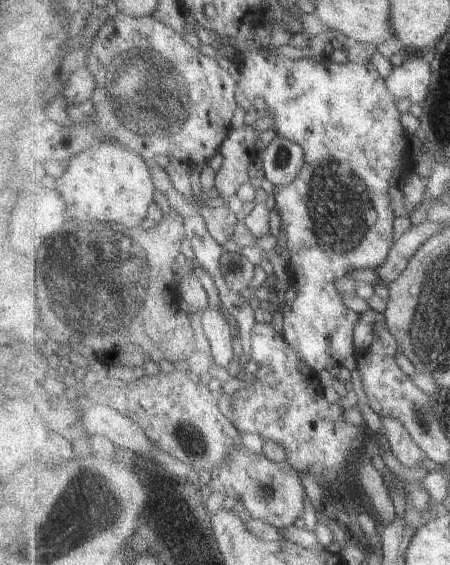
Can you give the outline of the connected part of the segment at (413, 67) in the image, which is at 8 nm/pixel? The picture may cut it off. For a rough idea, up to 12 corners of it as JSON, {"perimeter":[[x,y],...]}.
{"perimeter":[[413,54],[386,78],[398,100],[423,105],[434,68]]}

